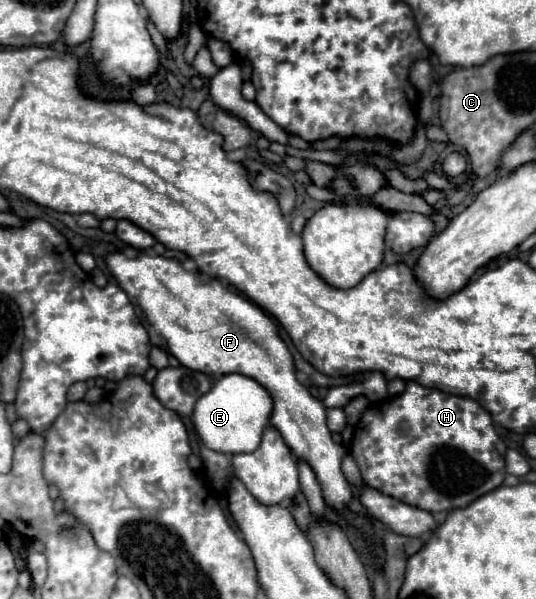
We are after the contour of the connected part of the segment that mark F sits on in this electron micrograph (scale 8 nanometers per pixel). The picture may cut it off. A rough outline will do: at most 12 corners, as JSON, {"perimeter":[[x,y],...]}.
{"perimeter":[[109,253],[155,347],[239,373],[269,423],[345,511],[345,447],[293,377],[275,323],[177,259]]}

